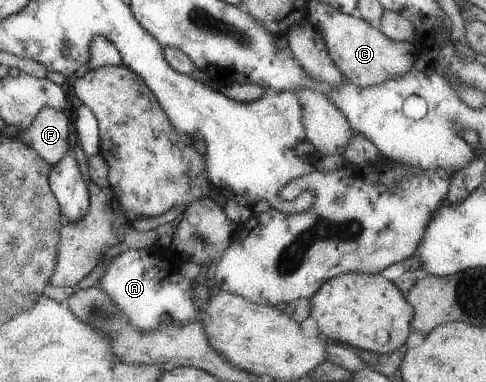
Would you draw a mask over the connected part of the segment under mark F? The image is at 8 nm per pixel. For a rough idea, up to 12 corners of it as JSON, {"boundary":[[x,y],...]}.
{"boundary":[[41,108],[16,135],[50,166],[72,149],[61,110]]}

